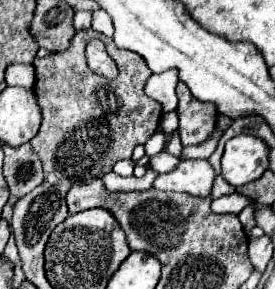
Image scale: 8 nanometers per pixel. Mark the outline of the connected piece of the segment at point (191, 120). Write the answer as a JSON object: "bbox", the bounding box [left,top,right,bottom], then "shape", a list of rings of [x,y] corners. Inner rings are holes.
{"bbox":[177,81,217,147],"shape":[[[183,81],[177,83],[177,97],[179,97],[179,107],[177,107],[179,135],[183,147],[205,143],[213,135],[217,107],[213,107],[213,103],[197,101]]]}

